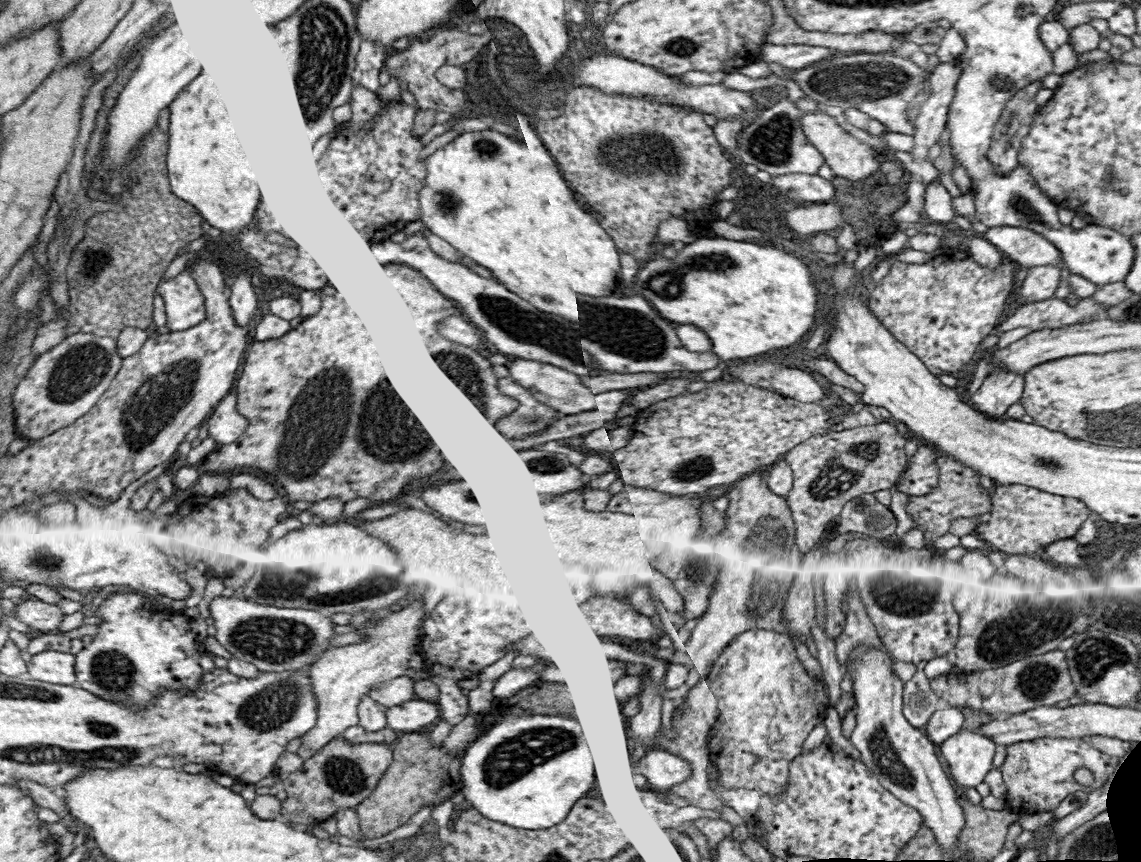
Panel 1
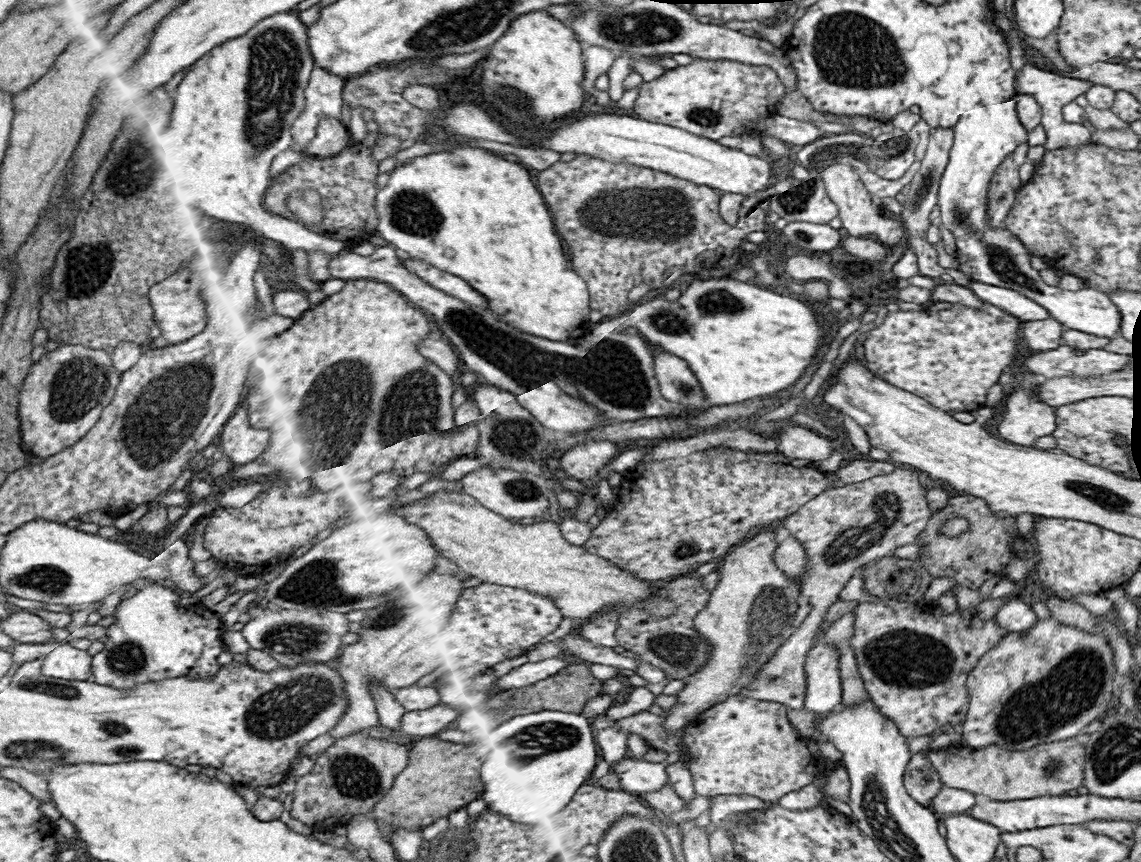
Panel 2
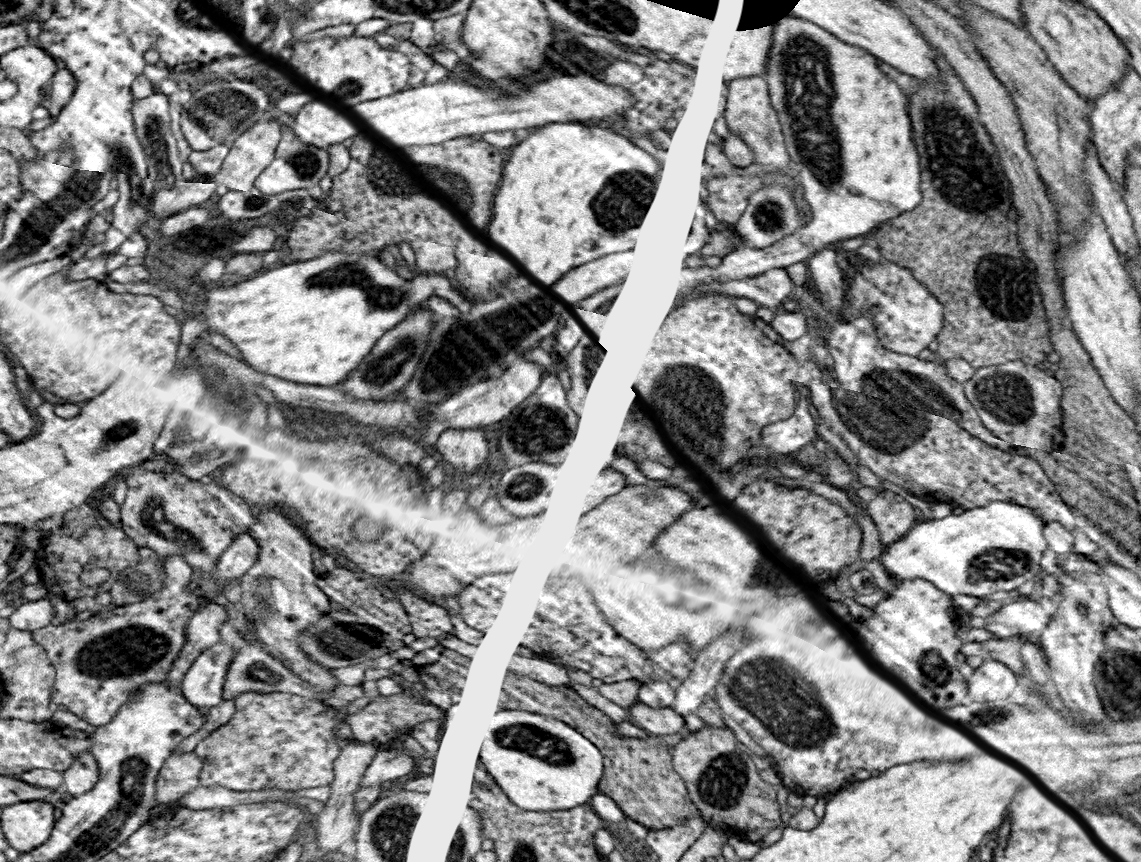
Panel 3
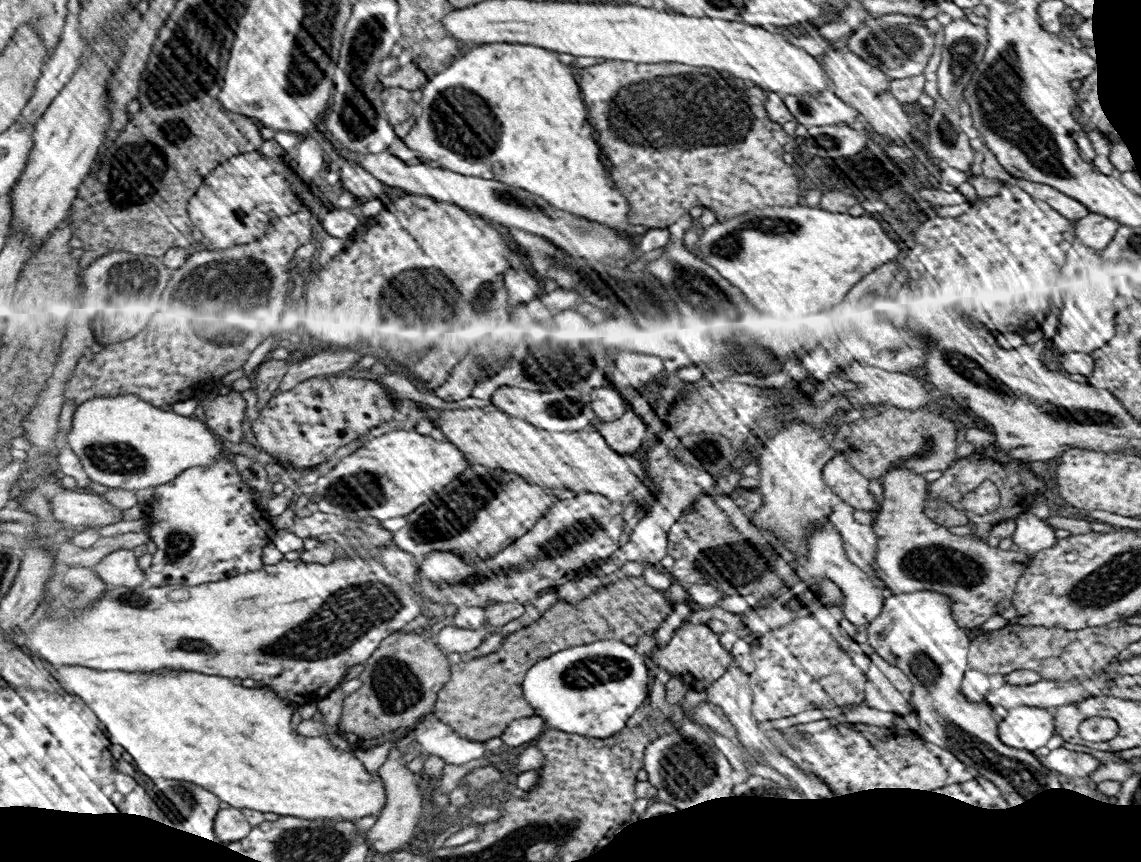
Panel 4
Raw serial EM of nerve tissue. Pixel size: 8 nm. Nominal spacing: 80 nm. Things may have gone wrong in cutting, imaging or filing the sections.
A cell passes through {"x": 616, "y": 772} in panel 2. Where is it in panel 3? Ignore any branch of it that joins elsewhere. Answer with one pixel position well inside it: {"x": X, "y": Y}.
{"x": 388, "y": 765}

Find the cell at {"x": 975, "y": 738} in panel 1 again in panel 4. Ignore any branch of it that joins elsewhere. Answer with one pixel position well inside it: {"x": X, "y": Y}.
{"x": 1027, "y": 728}

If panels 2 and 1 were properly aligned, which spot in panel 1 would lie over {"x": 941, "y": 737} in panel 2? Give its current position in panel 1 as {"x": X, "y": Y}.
{"x": 933, "y": 660}

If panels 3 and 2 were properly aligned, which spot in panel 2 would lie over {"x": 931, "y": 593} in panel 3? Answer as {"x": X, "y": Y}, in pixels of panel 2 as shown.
{"x": 132, "y": 585}

